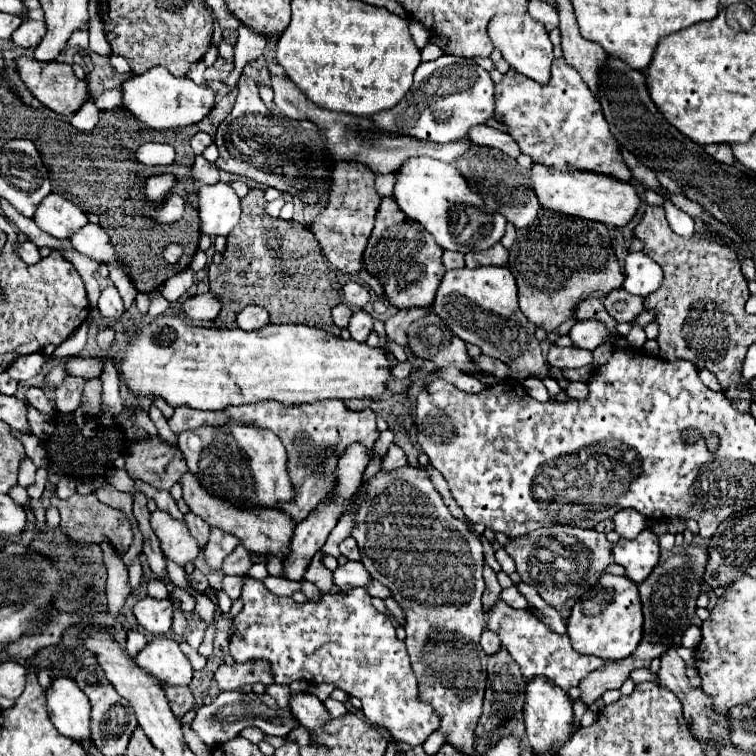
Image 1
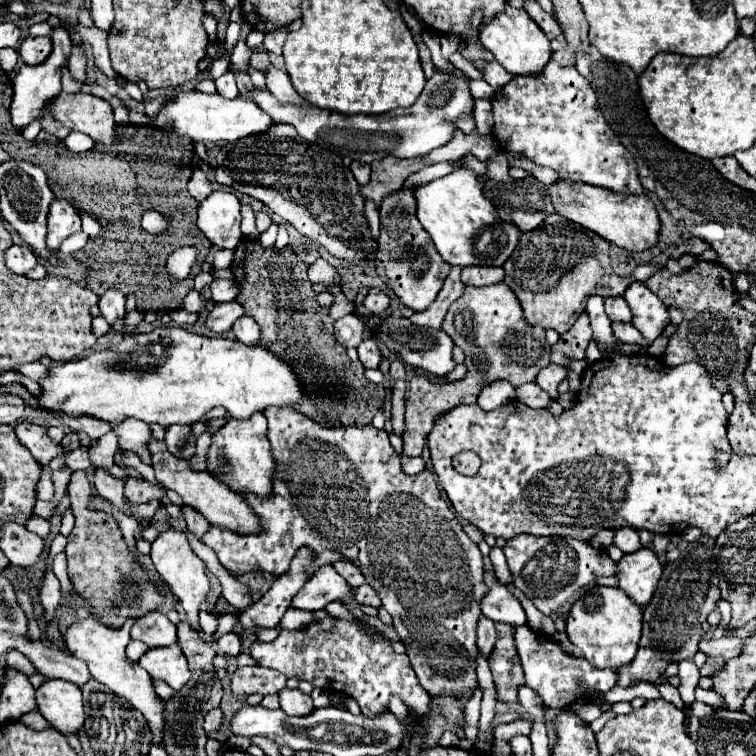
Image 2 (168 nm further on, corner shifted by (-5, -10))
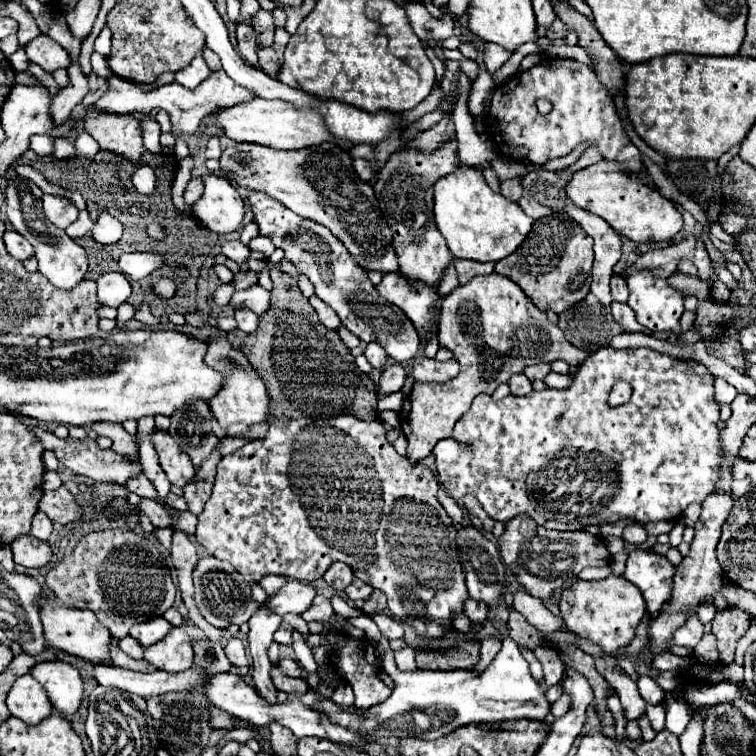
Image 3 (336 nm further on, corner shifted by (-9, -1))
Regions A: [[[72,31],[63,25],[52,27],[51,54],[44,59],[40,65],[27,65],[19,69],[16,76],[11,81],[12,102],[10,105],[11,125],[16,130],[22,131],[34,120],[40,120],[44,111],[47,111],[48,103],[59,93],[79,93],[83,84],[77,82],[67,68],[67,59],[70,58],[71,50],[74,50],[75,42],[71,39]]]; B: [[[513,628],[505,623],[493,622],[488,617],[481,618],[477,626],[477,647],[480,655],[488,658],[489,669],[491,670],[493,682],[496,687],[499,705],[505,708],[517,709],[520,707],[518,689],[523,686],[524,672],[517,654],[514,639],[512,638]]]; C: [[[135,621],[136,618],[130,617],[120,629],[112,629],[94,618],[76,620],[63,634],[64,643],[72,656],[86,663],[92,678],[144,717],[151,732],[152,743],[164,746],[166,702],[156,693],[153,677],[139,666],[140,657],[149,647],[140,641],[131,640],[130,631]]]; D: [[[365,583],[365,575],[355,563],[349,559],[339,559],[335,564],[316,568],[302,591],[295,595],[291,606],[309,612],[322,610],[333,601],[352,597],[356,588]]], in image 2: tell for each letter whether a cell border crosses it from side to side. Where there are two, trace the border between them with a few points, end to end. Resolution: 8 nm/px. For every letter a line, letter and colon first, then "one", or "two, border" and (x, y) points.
A: two, border (66, 67), (60, 71), (60, 89), (62, 91)
B: two, border (494, 622), (495, 641), (488, 658)
C: two, border (130, 639), (126, 644), (125, 653), (128, 658), (137, 662)
D: two, border (334, 564), (334, 568), (355, 588)

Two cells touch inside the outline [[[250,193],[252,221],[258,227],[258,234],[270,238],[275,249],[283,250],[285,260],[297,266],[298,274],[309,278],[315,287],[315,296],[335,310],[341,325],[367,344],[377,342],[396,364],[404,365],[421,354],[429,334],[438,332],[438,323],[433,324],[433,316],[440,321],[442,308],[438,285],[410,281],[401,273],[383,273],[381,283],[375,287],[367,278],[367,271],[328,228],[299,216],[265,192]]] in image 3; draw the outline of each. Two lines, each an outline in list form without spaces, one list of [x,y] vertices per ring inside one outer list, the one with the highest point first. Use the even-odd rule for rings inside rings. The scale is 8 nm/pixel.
[[[265,192],[250,193],[252,221],[258,227],[258,234],[270,238],[275,249],[283,250],[285,260],[297,266],[298,274],[309,278],[315,287],[315,296],[335,310],[341,325],[367,344],[377,342],[396,364],[404,365],[421,354],[423,343],[412,322],[398,306],[380,296],[367,278],[367,271],[353,259],[339,238],[335,238],[325,226],[299,216]]]
[[[383,273],[376,291],[403,311],[424,344],[431,332],[438,332],[438,323],[433,324],[433,316],[440,321],[442,308],[437,286],[423,281],[410,281],[401,273]]]

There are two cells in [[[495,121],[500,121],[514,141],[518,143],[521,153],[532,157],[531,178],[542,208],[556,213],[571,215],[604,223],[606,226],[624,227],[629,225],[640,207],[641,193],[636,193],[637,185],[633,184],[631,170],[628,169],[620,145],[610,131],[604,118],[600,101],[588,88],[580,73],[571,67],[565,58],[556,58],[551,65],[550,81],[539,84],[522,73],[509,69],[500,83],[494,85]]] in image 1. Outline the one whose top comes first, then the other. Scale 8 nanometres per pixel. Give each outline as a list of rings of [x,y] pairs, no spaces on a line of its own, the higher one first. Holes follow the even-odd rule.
[[[556,58],[551,65],[550,81],[539,84],[522,73],[509,69],[504,74],[500,83],[494,85],[495,121],[500,121],[506,128],[514,141],[518,143],[521,153],[532,157],[534,164],[539,163],[550,168],[559,169],[564,172],[588,171],[608,175],[618,181],[631,182],[633,180],[631,170],[628,169],[622,155],[620,145],[610,131],[604,118],[600,101],[596,94],[588,88],[588,84],[582,79],[580,73],[571,67],[565,58]]]
[[[539,163],[532,165],[529,171],[538,200],[542,208],[549,211],[621,228],[631,223],[640,207],[642,195],[636,193],[638,187],[632,181],[618,181],[608,175],[588,171],[564,172]]]

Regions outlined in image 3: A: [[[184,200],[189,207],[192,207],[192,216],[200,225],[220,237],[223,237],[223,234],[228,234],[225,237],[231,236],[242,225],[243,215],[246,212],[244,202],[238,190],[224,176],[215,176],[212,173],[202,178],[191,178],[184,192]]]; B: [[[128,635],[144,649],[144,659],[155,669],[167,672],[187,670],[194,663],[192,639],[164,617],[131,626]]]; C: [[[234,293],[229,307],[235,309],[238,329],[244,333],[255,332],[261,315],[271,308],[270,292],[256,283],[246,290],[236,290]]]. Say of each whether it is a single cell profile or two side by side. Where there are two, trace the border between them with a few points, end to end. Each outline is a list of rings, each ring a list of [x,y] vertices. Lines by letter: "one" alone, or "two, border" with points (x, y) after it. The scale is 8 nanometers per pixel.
A: two, border (201, 178), (202, 193), (192, 206)
B: two, border (173, 626), (157, 641), (144, 649)
C: two, border (235, 309), (239, 306), (248, 307), (259, 317)

